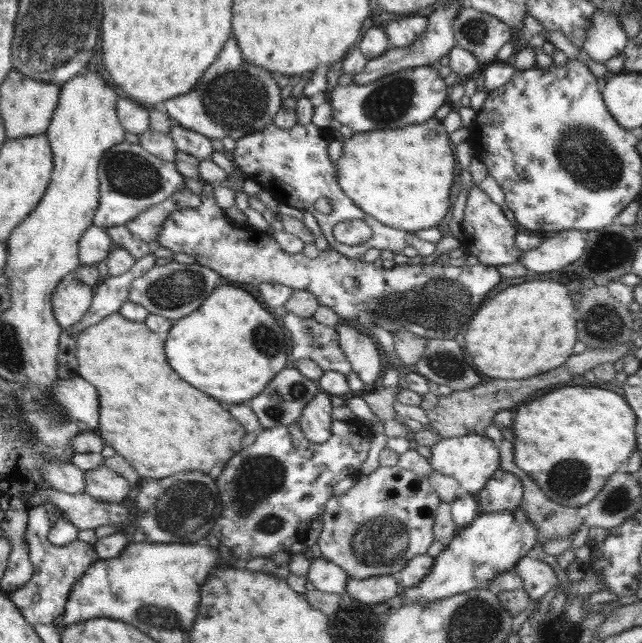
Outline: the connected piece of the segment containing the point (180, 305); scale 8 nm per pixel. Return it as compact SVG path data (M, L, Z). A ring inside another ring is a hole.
M172 261L164 265L155 264L144 276L132 281L127 300L144 306L149 314L176 321L200 308L220 282L222 277L217 272L198 263L180 264Z

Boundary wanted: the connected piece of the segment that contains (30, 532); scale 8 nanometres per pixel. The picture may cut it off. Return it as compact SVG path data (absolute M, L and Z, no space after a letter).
M52 501L30 508L24 542L29 548L29 558L33 568L32 577L22 587L6 593L22 617L32 626L34 623L59 622L60 617L64 615L72 585L84 574L90 564L97 560L94 545L76 539L65 546L56 546L48 540L48 532L60 516L63 516L62 510Z

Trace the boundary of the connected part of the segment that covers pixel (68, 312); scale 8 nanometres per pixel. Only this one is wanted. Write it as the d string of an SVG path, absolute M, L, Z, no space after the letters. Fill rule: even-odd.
M76 271L59 280L52 294L52 310L58 325L64 330L80 322L90 308L94 288L80 281Z

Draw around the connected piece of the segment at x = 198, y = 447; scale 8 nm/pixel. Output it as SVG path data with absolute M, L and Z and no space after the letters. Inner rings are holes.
M114 312L78 334L75 356L77 375L98 390L100 408L96 433L129 462L141 479L160 480L180 470L210 472L212 466L232 458L244 447L240 442L246 438L246 430L220 406L218 400L212 400L212 396L178 378L166 362L164 342L146 323L128 320Z

